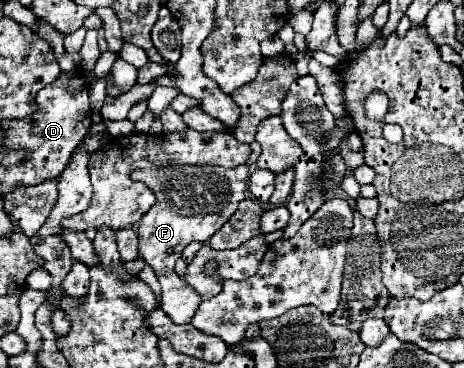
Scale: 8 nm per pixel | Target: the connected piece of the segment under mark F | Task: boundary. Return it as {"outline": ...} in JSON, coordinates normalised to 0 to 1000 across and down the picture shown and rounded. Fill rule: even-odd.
{"outline":[[[293,438],[284,459],[284,481],[293,492],[310,492],[336,530],[336,557],[306,590],[297,617],[302,698],[328,720],[349,774],[345,840],[379,883],[405,883],[435,807],[422,802],[422,791],[388,747],[379,747],[375,715],[405,660],[448,655],[491,601],[491,590],[500,590],[500,579],[513,568],[513,552],[530,535],[539,459],[534,448],[513,448],[500,459],[457,448],[341,454],[319,438]]]}

